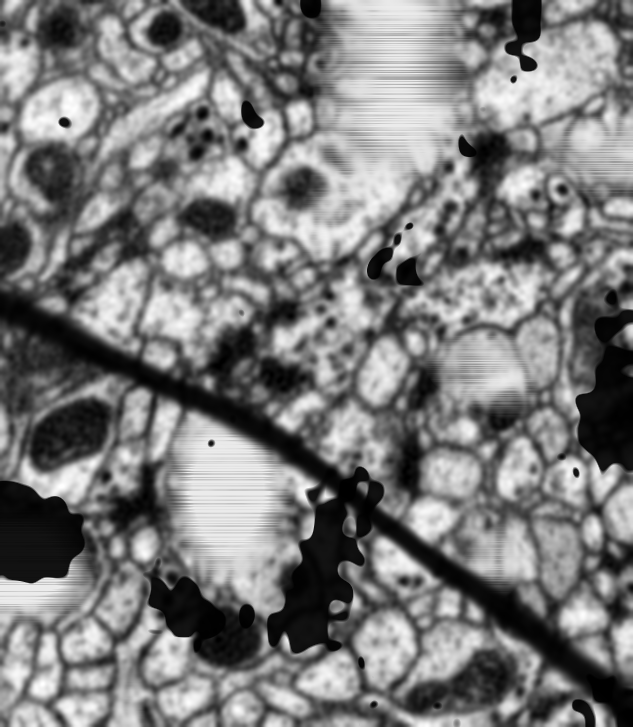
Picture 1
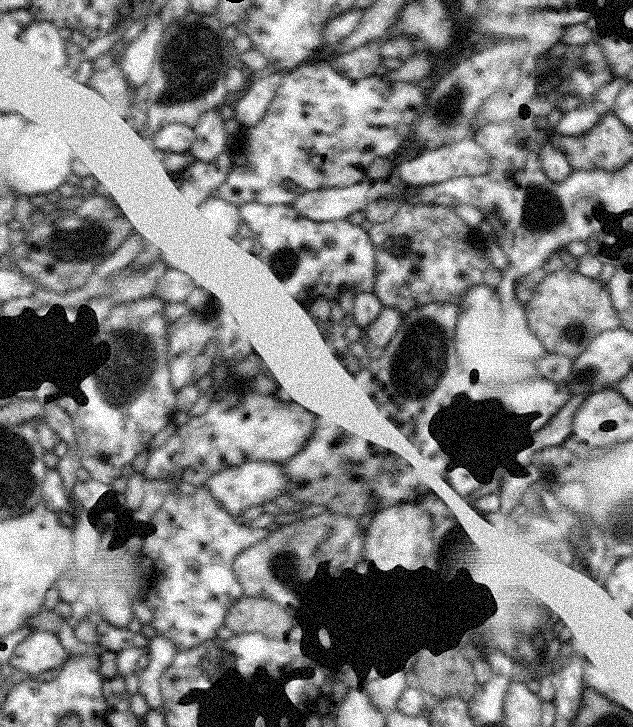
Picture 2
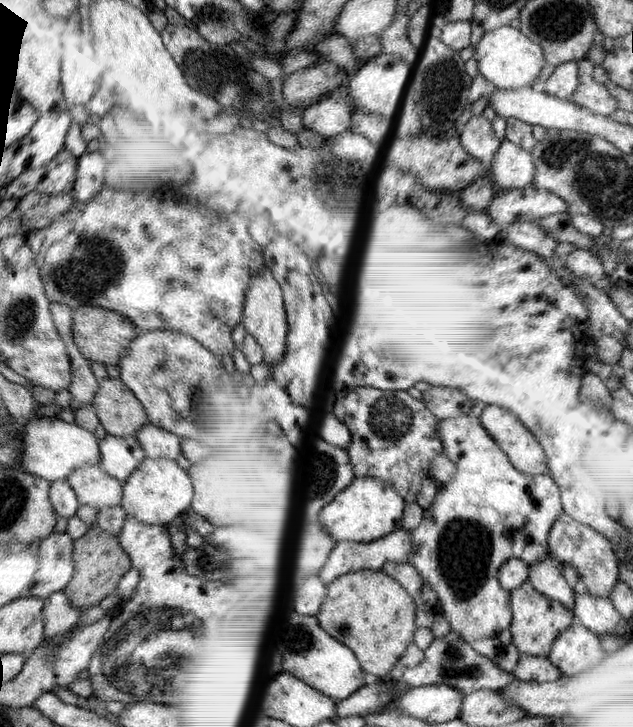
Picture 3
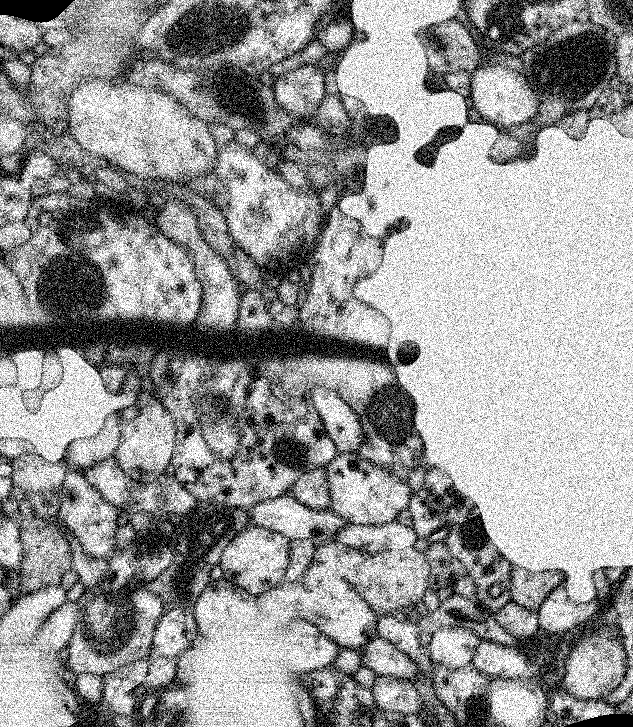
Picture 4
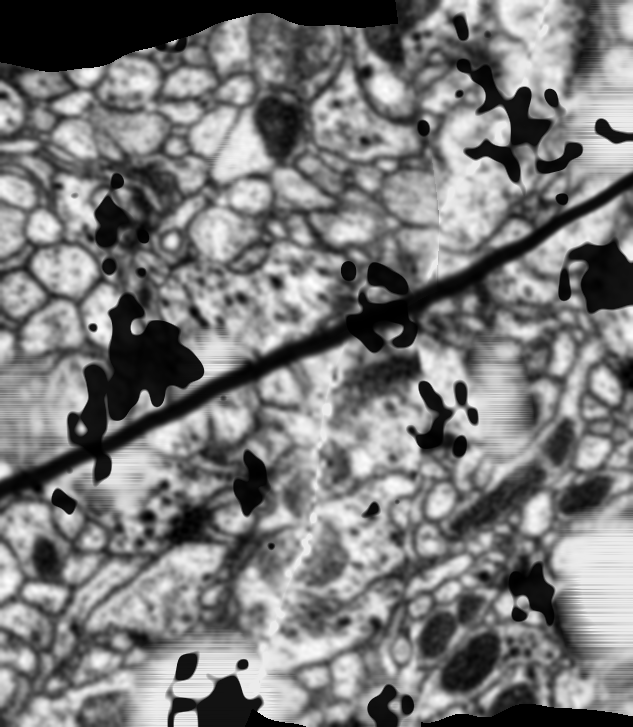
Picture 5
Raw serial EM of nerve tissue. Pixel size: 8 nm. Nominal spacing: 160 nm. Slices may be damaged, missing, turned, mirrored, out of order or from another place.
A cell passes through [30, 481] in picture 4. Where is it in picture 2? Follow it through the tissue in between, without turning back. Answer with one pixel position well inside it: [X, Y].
[385, 692]

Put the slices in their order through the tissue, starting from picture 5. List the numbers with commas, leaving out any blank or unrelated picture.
5, 4, 3, 2, 1

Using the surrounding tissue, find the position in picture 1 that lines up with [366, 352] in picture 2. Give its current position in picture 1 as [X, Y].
[295, 419]

